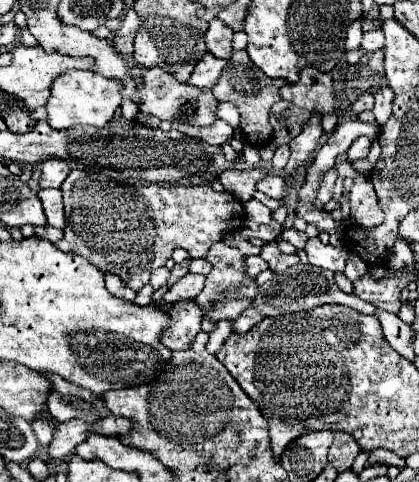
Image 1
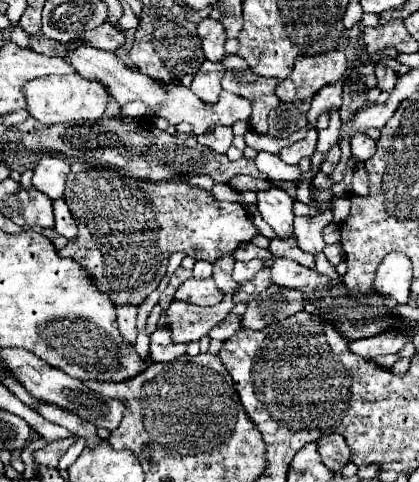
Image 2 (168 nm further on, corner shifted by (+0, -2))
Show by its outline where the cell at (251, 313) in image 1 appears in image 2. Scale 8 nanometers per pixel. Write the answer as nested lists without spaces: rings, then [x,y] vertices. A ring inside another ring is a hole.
[[[228,315],[228,319],[224,319],[224,323],[220,323],[218,327],[214,327],[210,333],[208,333],[208,337],[210,339],[218,339],[218,341],[226,341],[226,339],[230,339],[236,331],[240,329],[240,317],[236,317],[236,315]]]

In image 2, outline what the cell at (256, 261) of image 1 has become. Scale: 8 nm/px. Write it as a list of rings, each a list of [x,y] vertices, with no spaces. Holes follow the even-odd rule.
[[[252,259],[252,261],[248,261],[248,263],[238,261],[238,263],[234,265],[232,279],[234,279],[236,283],[246,281],[246,279],[252,279],[252,277],[262,269],[262,267],[264,267],[264,261],[262,261],[262,259]]]

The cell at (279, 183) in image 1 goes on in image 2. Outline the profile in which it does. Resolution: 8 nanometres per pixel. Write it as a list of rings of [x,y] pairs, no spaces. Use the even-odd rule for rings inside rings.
[[[240,175],[240,177],[232,177],[230,179],[230,187],[234,187],[236,191],[266,191],[270,187],[270,181],[266,179],[256,179],[256,177],[248,177],[248,175]]]

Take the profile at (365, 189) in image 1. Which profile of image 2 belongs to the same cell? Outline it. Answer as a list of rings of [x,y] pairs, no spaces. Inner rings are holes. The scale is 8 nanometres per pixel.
[[[358,163],[356,165],[352,187],[354,187],[354,195],[360,195],[360,197],[366,197],[368,195],[368,175],[366,175],[364,163]]]

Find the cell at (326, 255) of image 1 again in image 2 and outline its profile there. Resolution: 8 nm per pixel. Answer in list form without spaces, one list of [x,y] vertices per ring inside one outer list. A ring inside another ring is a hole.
[[[330,211],[318,213],[314,217],[296,217],[294,219],[294,237],[298,239],[298,245],[306,253],[320,253],[324,249],[322,241],[322,229],[326,225],[334,223],[334,217]]]

